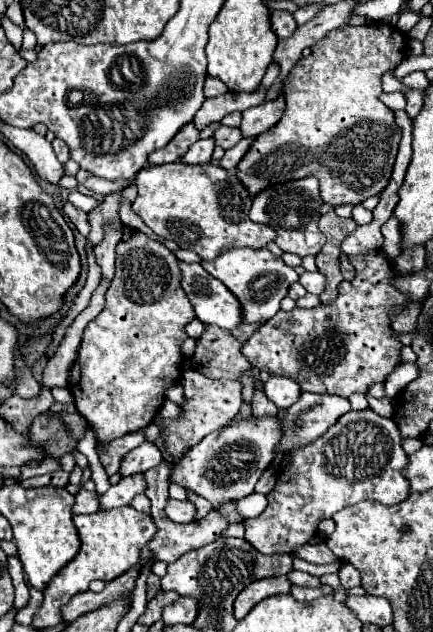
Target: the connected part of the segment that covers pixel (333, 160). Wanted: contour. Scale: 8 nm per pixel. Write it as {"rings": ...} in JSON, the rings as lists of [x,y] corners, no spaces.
{"rings":[[[371,22],[365,26],[347,26],[347,30],[337,30],[313,46],[307,58],[301,58],[289,72],[285,86],[287,108],[283,118],[267,132],[255,138],[247,158],[237,166],[237,178],[243,180],[249,194],[255,196],[269,184],[297,180],[305,176],[319,178],[319,190],[327,204],[359,204],[369,196],[381,194],[391,178],[395,164],[401,128],[395,124],[393,110],[389,110],[379,96],[383,94],[381,76],[391,72],[407,56],[409,36],[395,26],[383,22]]]}

